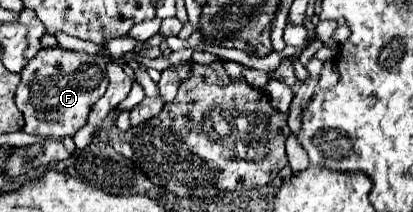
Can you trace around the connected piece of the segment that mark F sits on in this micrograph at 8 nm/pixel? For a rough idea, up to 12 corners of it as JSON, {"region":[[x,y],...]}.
{"region":[[42,48],[20,72],[24,132],[74,136],[106,92],[106,52]]}

